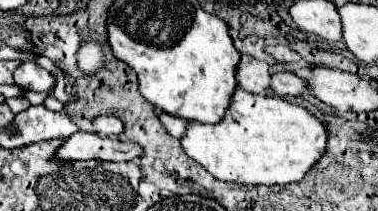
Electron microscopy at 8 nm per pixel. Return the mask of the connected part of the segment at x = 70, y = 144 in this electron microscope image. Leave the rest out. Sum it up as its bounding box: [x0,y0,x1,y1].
[59,132,143,162]

